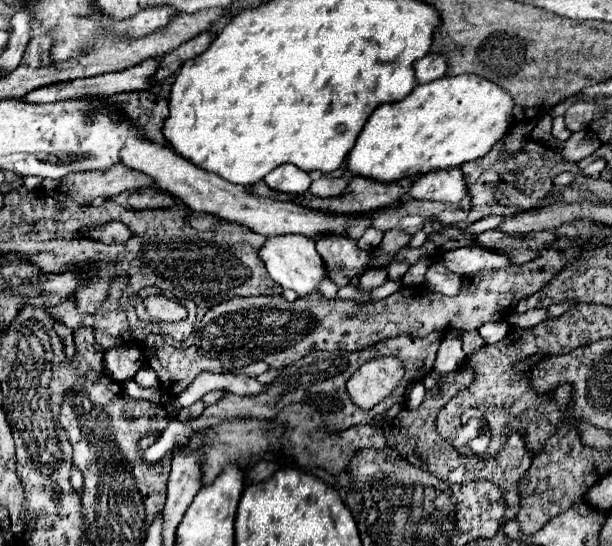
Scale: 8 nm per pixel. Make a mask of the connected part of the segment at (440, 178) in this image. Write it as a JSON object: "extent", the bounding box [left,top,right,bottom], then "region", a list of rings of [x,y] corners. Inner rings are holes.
{"extent":[408,168,468,206],"region":[[[448,168],[448,170],[420,174],[410,186],[408,194],[414,200],[438,200],[456,206],[460,204],[460,200],[464,200],[468,192],[460,168]]]}

